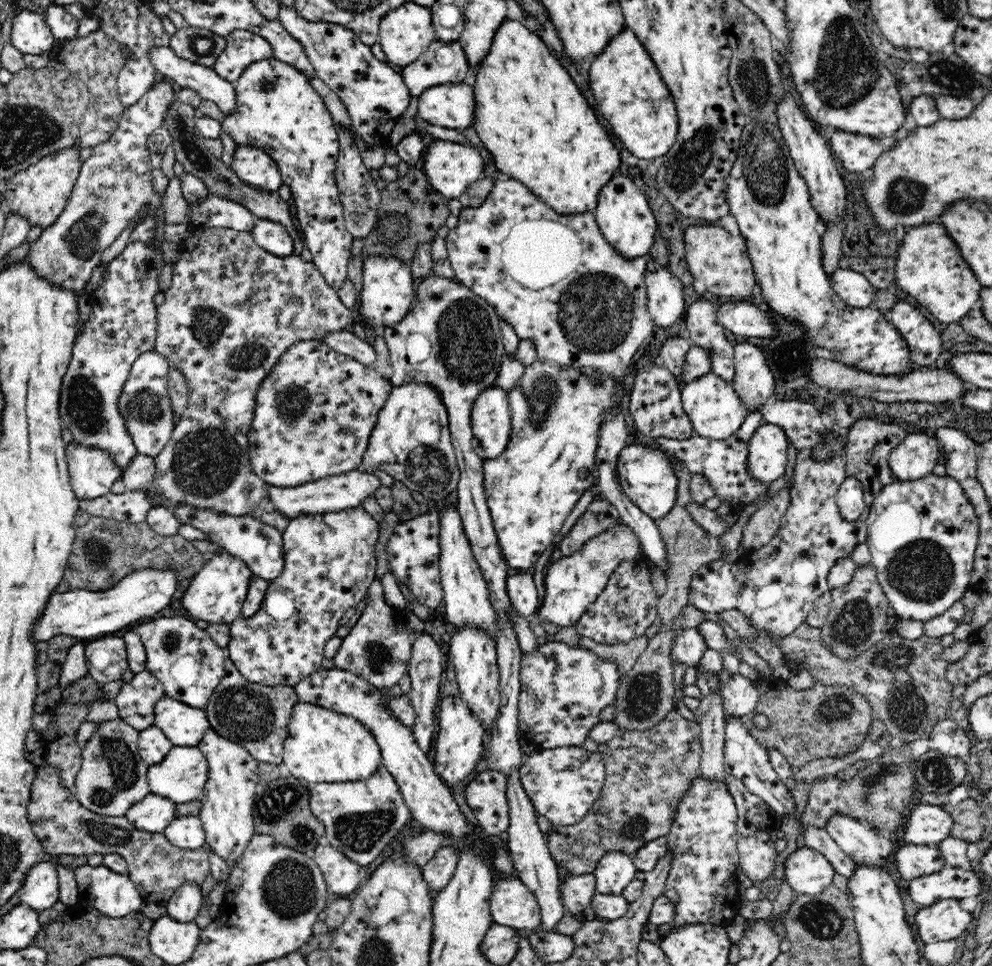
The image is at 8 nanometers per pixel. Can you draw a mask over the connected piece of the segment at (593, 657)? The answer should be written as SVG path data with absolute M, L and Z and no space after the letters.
M547 641L540 643L539 647L534 652L524 654L520 662L520 697L518 698L519 709L519 730L526 734L526 737L538 747L538 749L552 749L562 748L566 746L581 746L590 736L590 730L601 724L603 720L600 720L599 716L603 709L607 708L610 704L615 702L617 698L617 690L621 683L620 674L618 668L612 662L603 660L598 657L596 653L585 649L584 647L570 647L561 641Z

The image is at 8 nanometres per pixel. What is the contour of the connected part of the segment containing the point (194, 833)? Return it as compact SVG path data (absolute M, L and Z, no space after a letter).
M176 816L163 834L172 845L182 849L196 850L206 844L203 824L197 816Z

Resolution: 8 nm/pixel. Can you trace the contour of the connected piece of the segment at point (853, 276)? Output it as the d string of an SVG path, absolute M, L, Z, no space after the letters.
M836 269L832 276L831 288L844 304L852 308L866 308L873 301L876 289L870 282L852 269Z

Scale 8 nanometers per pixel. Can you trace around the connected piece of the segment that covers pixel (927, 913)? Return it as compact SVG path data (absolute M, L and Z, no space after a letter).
M958 899L941 900L916 913L918 936L925 944L957 939L964 930L968 930L975 916L963 909Z

